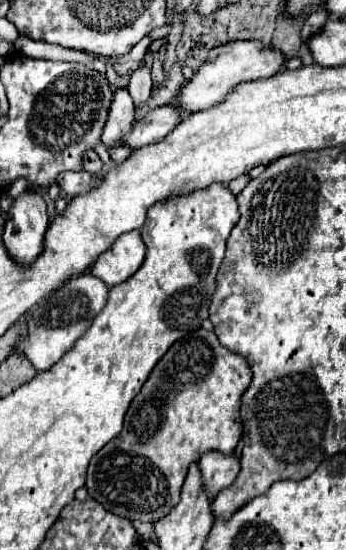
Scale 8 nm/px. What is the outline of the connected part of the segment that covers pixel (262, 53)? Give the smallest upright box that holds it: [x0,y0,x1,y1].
[174,41,284,111]

